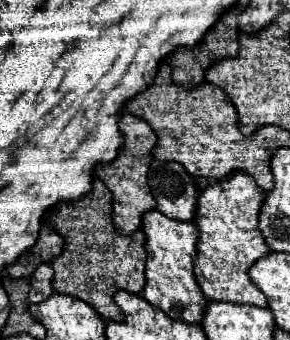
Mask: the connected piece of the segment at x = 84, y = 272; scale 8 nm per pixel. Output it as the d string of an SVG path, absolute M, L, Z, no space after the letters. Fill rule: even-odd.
M95 177L93 189L79 201L55 205L47 221L65 239L63 253L51 261L55 271L53 289L57 293L73 295L89 303L103 319L121 321L123 313L113 303L113 295L121 289L129 293L139 293L145 285L145 235L135 231L131 235L121 235L111 221L111 191Z

